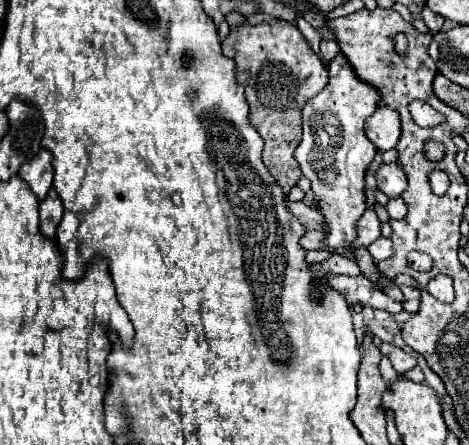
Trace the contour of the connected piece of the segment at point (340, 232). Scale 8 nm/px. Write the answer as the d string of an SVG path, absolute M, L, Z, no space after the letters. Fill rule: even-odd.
M337 56L329 64L329 84L307 100L303 108L303 140L295 150L295 158L303 174L311 180L311 190L317 196L315 204L325 216L327 246L349 246L355 238L355 224L367 208L363 180L377 150L365 136L363 122L377 110L377 104L379 94L371 86L361 84L347 66L347 60Z

